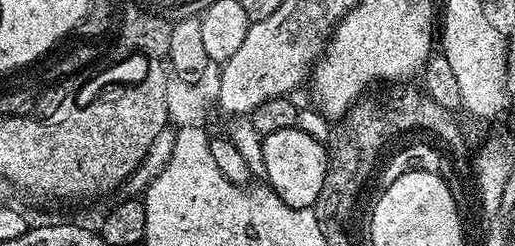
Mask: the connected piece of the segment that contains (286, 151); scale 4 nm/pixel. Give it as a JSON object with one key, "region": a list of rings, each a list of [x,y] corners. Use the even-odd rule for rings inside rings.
{"region":[[[298,126],[284,128],[284,132],[272,132],[261,139],[264,167],[271,190],[292,208],[311,209],[320,190],[324,187],[327,168],[327,147],[318,143],[308,131]]]}

